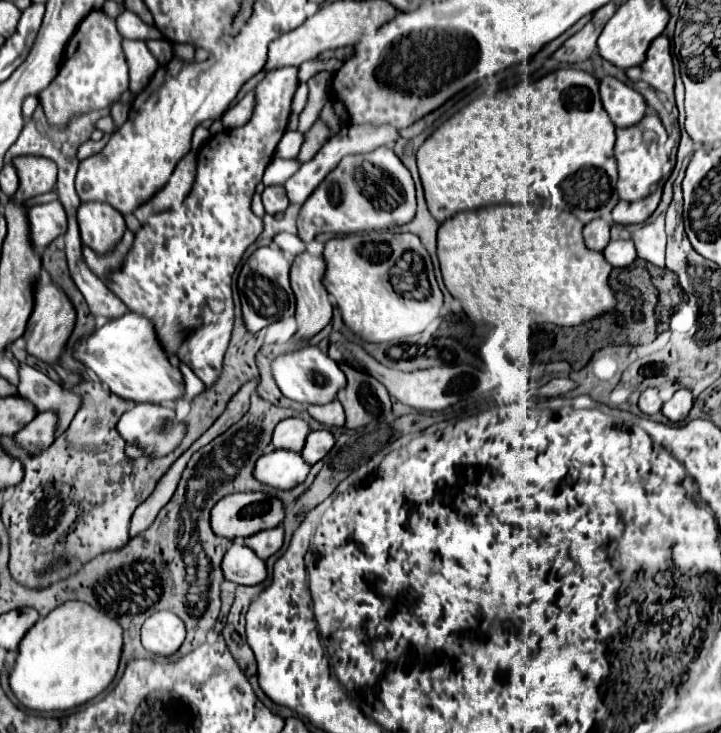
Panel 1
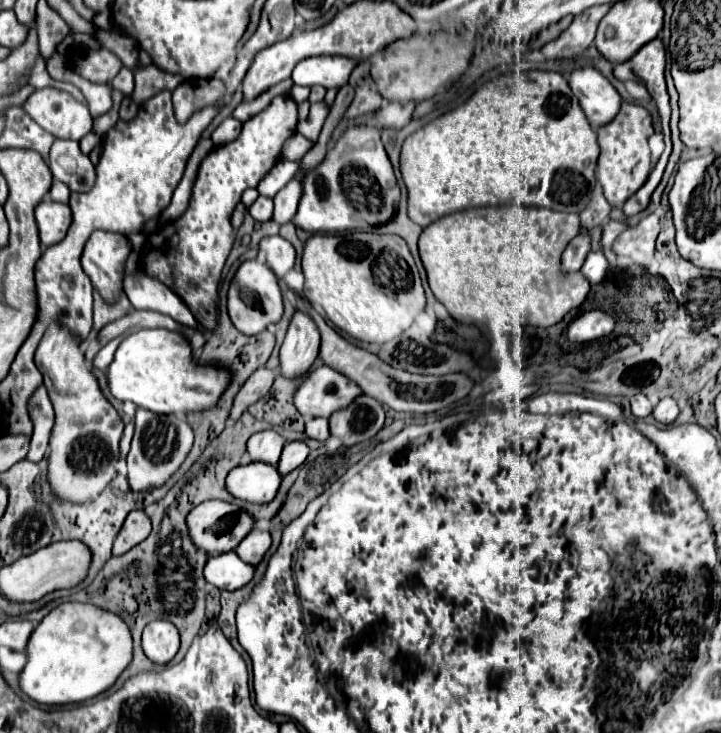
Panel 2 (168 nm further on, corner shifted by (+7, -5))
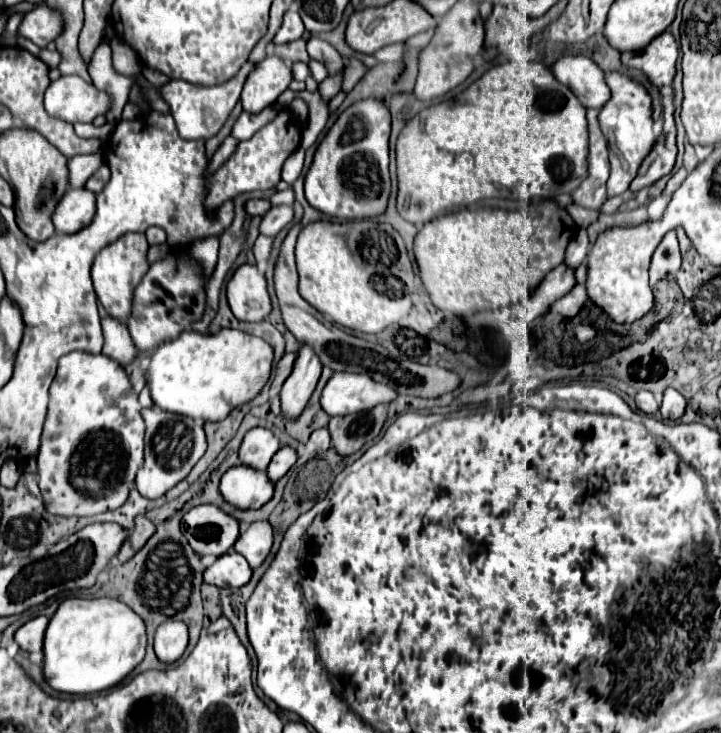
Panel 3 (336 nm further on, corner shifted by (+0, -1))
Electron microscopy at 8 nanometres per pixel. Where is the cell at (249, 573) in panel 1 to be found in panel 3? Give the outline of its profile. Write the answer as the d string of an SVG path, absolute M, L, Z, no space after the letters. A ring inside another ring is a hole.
M228 551L226 555L220 555L214 565L210 565L204 571L204 583L216 585L216 587L242 587L250 581L252 569L248 567L248 561L236 553Z

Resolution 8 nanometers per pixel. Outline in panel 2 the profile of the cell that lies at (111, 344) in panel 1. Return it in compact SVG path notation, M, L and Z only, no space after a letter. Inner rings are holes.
M139 329L123 337L115 357L107 367L111 395L119 401L133 401L137 407L161 415L185 415L215 405L227 387L229 371L219 367L197 367L191 363L189 341L181 333L167 329Z

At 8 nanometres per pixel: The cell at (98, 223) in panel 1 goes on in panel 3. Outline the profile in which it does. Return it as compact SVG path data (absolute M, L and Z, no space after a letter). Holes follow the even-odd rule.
M126 233L124 237L120 237L112 245L104 247L94 259L92 281L94 281L94 291L98 295L98 301L102 303L106 313L120 323L128 323L134 289L148 271L148 257L146 255L148 255L148 249L146 249L144 233Z

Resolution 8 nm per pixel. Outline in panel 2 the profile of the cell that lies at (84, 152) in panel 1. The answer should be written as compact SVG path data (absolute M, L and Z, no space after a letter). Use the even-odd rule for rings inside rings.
M57 139L51 147L49 169L53 177L65 183L71 191L87 191L93 185L93 163L81 153L77 141Z

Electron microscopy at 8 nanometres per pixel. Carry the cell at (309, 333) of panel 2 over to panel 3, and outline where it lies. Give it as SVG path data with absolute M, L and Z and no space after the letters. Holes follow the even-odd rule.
M302 345L294 371L290 373L280 391L280 409L286 419L300 417L302 409L308 405L308 399L316 389L320 373L322 365L318 361L318 355L308 345Z

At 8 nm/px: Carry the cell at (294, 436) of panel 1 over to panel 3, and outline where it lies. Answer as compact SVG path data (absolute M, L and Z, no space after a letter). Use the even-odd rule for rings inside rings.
M256 427L244 435L238 457L240 457L242 465L252 467L256 471L266 471L270 459L274 457L274 453L278 449L280 449L280 443L278 443L276 435L268 429Z

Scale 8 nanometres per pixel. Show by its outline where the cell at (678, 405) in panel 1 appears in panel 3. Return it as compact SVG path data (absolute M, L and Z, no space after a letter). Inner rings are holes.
M666 389L664 393L664 401L660 405L660 415L664 419L672 419L672 421L678 421L682 415L684 415L684 409L686 409L686 399L676 391L676 389Z

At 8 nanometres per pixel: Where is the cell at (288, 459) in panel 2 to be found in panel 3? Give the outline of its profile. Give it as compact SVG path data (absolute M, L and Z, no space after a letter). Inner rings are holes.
M282 447L282 449L272 457L272 461L270 461L268 469L266 469L268 479L270 479L272 483L276 483L280 477L284 477L284 475L288 473L288 469L294 465L294 461L296 461L294 449Z

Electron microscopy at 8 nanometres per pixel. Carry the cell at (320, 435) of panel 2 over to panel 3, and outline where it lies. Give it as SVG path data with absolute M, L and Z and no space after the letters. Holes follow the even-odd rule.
M316 429L316 431L310 435L310 441L312 441L318 449L326 451L326 449L330 447L330 433L328 433L328 429Z

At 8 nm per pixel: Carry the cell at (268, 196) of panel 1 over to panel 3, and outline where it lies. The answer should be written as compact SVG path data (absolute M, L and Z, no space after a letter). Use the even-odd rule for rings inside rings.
M248 199L244 207L246 207L246 213L248 213L248 215L264 215L264 213L270 209L270 201Z

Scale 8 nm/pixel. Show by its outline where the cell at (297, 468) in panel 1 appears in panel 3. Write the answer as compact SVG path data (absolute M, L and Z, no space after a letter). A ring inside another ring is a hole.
M244 465L228 469L218 489L224 501L236 509L260 509L274 493L274 485L268 481L266 473L258 473Z

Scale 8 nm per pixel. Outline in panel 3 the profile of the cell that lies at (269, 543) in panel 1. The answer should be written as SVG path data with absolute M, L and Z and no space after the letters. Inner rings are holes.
M268 521L250 523L250 527L240 533L238 541L234 543L234 551L246 557L250 569L256 569L264 563L272 547L272 527Z

